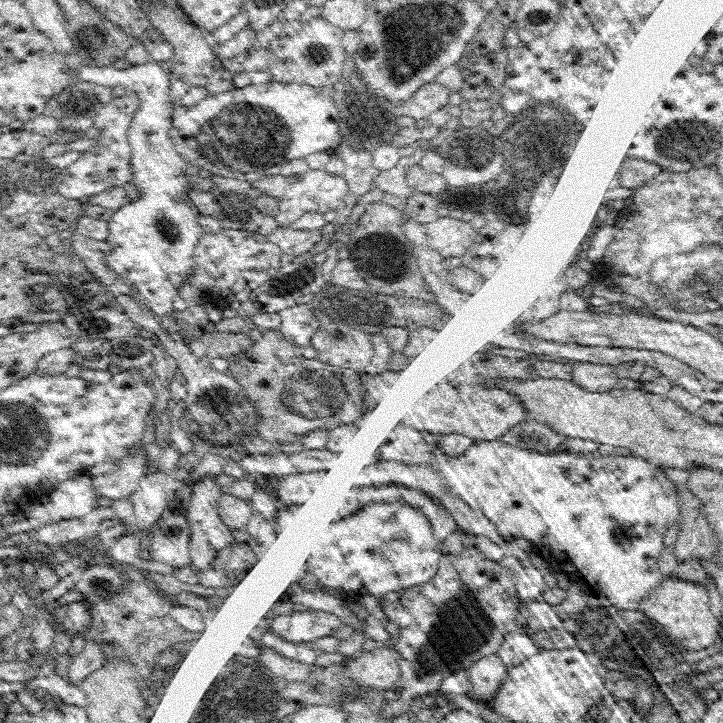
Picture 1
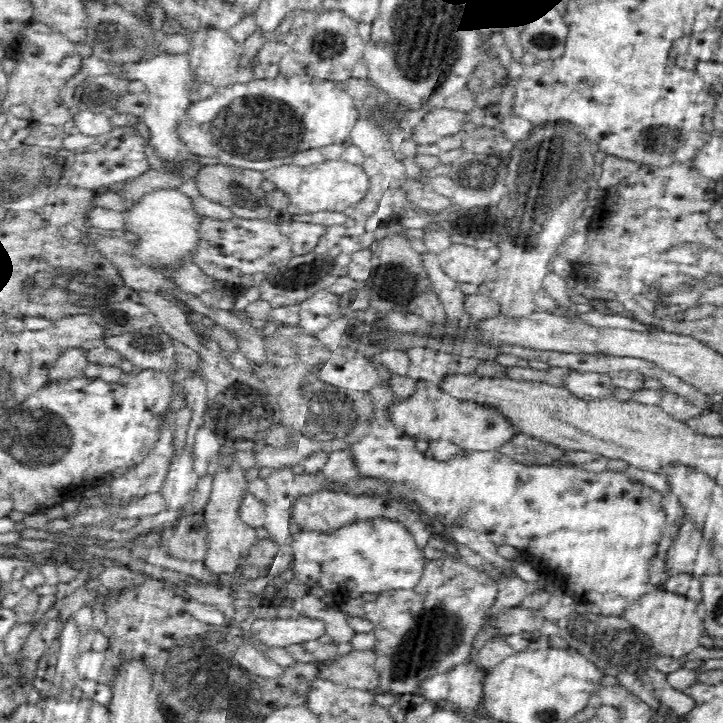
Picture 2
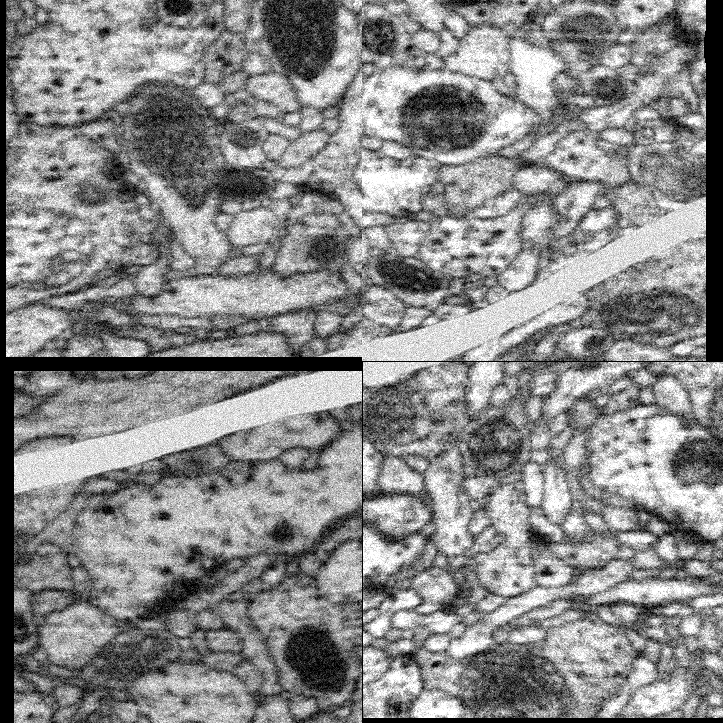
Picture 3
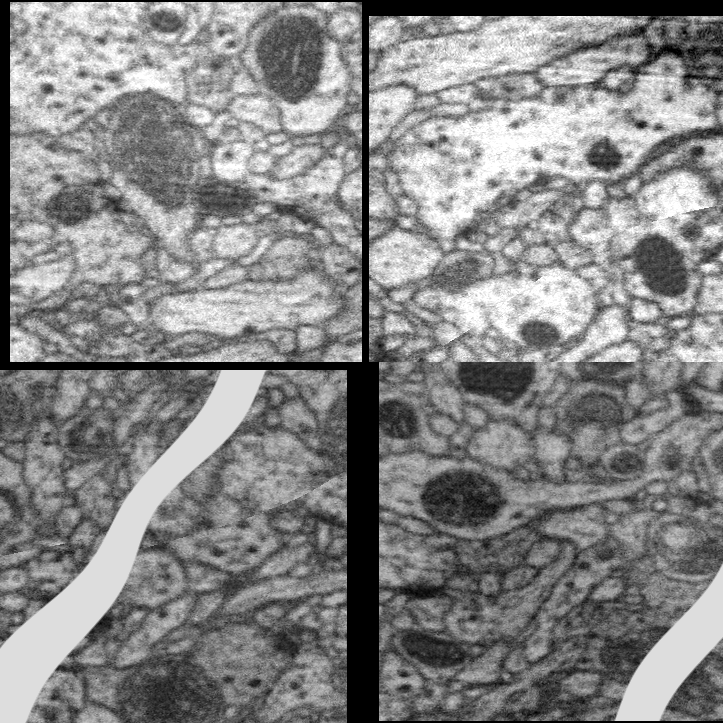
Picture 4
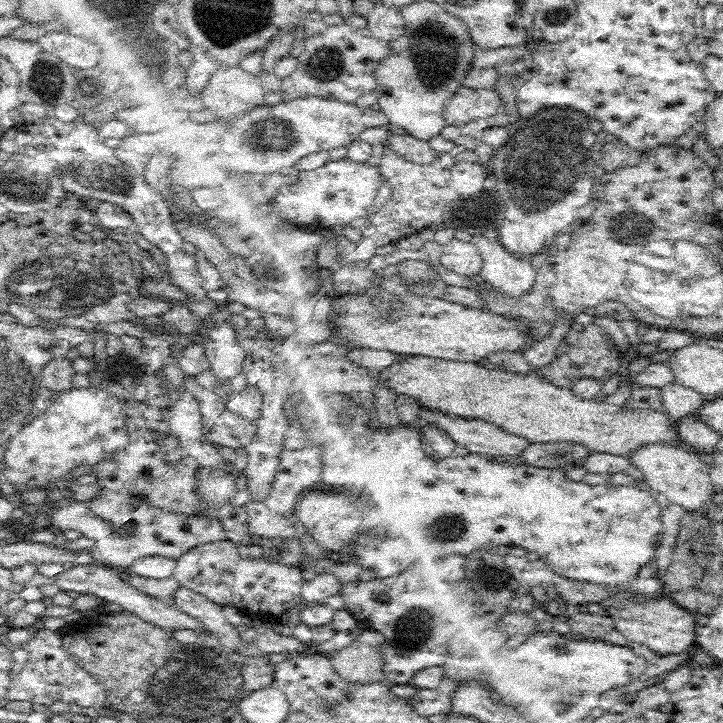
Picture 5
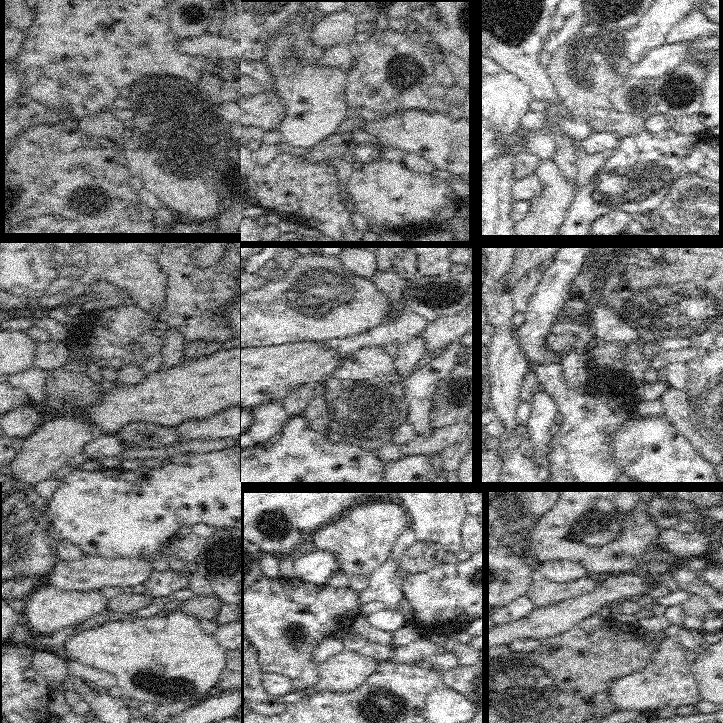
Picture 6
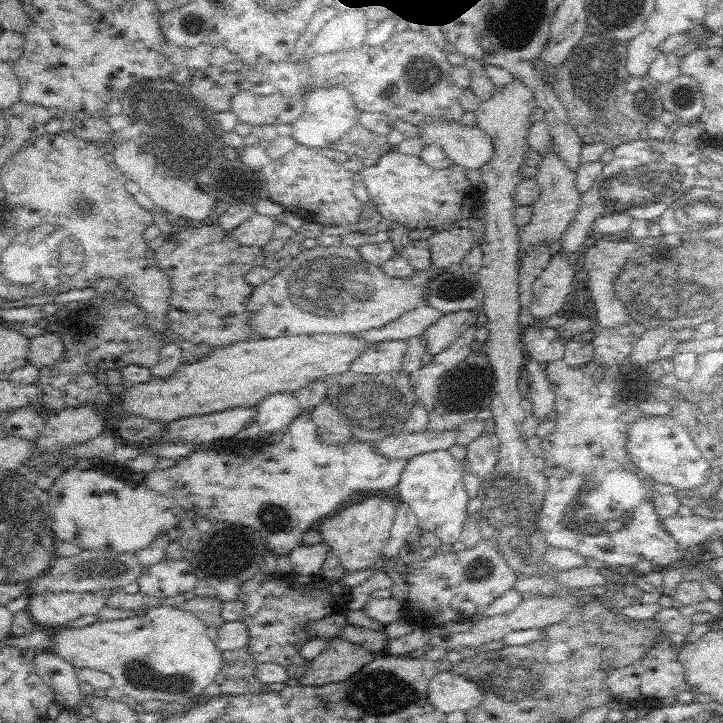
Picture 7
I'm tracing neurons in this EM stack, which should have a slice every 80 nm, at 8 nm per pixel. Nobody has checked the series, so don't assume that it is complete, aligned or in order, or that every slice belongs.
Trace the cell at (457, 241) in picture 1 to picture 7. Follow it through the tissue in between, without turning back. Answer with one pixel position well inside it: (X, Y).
(257, 231)

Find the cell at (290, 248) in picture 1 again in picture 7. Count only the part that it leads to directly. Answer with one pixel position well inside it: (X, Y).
(448, 248)

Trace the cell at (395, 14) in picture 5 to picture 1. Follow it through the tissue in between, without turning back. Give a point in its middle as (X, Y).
(346, 14)

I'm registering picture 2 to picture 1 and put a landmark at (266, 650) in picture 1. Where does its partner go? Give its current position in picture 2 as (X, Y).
(247, 655)

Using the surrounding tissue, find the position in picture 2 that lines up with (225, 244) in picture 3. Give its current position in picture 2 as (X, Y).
(492, 278)

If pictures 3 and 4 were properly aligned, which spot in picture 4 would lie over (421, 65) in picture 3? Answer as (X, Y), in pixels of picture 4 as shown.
(438, 447)

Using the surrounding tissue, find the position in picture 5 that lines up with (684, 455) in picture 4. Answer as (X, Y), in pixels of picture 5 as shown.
(34, 81)

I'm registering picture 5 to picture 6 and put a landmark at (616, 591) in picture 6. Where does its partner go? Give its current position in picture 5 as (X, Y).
(96, 586)

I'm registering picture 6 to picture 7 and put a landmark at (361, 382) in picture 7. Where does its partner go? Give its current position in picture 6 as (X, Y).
(351, 388)

